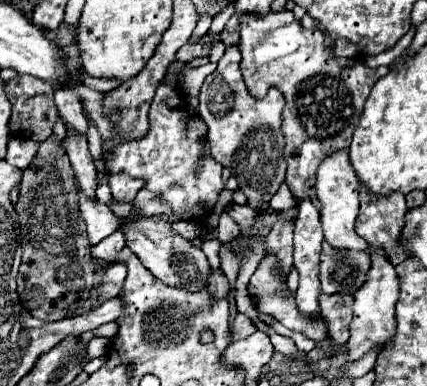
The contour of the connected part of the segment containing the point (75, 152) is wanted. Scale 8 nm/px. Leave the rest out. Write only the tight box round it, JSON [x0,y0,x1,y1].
[65,132,97,200]

